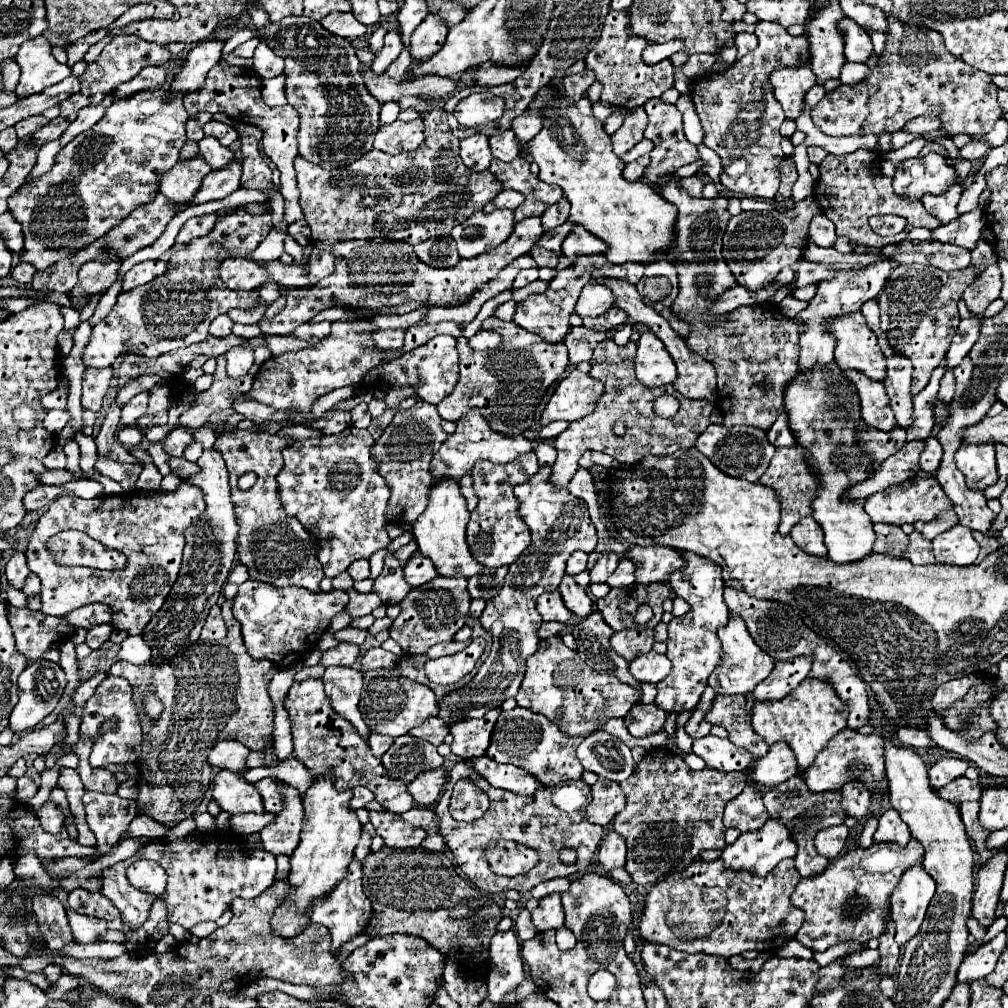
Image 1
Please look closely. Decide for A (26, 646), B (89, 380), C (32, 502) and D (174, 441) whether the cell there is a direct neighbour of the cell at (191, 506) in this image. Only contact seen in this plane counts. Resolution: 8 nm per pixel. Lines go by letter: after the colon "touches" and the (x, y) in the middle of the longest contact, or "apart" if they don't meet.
A: touches (51, 615)
B: apart
C: touches (52, 500)
D: apart

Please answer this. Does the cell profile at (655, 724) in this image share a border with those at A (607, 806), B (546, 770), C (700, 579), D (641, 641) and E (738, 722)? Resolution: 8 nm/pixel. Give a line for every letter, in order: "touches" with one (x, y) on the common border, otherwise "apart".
A: apart
B: apart
C: touches (660, 708)
D: apart
E: apart

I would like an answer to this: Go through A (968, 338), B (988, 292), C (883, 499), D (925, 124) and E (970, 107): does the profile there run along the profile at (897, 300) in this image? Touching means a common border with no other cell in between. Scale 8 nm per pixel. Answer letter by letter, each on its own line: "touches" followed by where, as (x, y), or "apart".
A: touches (951, 341)
B: touches (968, 286)
C: apart
D: apart
E: apart

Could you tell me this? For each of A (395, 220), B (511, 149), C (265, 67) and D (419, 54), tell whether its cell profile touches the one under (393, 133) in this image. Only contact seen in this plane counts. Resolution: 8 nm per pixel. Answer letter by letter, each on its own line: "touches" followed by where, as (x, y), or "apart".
A: touches (405, 151)
B: apart
C: apart
D: apart

